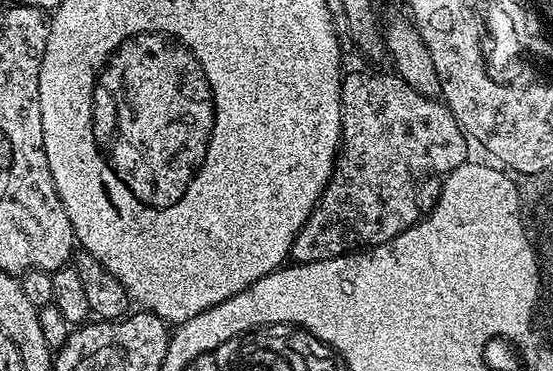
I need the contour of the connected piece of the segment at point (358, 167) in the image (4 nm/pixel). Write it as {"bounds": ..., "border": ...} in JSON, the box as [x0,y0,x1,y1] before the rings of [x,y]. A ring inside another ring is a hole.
{"bounds":[291,70,470,264],"border":[[[353,70],[341,79],[341,144],[337,160],[328,184],[313,205],[311,216],[295,236],[291,251],[294,263],[315,264],[362,248],[378,246],[399,236],[399,232],[419,221],[415,202],[417,182],[430,176],[450,174],[470,157],[467,135],[444,101],[423,96],[396,73],[388,73]]]}

